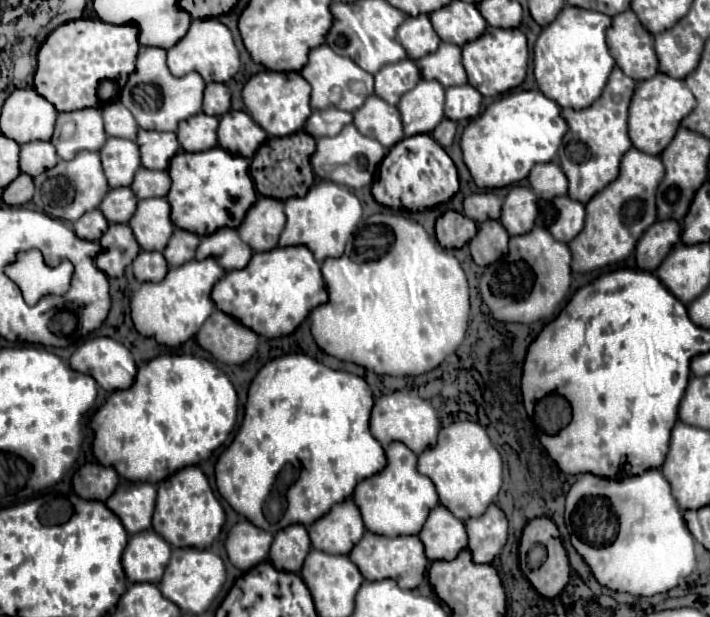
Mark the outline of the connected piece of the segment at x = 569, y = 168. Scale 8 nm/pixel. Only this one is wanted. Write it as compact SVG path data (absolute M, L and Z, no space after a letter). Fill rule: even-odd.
M618 66L612 70L610 80L602 92L602 96L584 110L564 108L562 116L566 118L570 130L562 140L558 150L560 166L568 178L568 196L586 204L596 192L608 186L618 178L620 158L626 150L630 150L632 142L628 138L628 106L634 94L636 82L628 78Z

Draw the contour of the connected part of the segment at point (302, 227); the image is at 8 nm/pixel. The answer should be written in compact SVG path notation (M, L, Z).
M320 180L308 190L304 198L288 198L284 202L284 214L288 220L280 236L280 246L308 246L314 258L322 262L326 258L340 258L344 254L348 238L360 222L362 206L350 188Z

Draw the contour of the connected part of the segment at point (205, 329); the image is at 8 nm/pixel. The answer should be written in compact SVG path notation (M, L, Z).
M214 310L196 334L196 342L224 364L244 364L258 348L258 336L238 320Z

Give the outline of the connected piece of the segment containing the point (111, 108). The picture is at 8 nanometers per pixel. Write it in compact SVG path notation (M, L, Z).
M110 102L102 108L104 116L104 130L108 136L118 136L118 138L130 138L134 140L138 134L138 124L130 110L122 106L122 102Z

